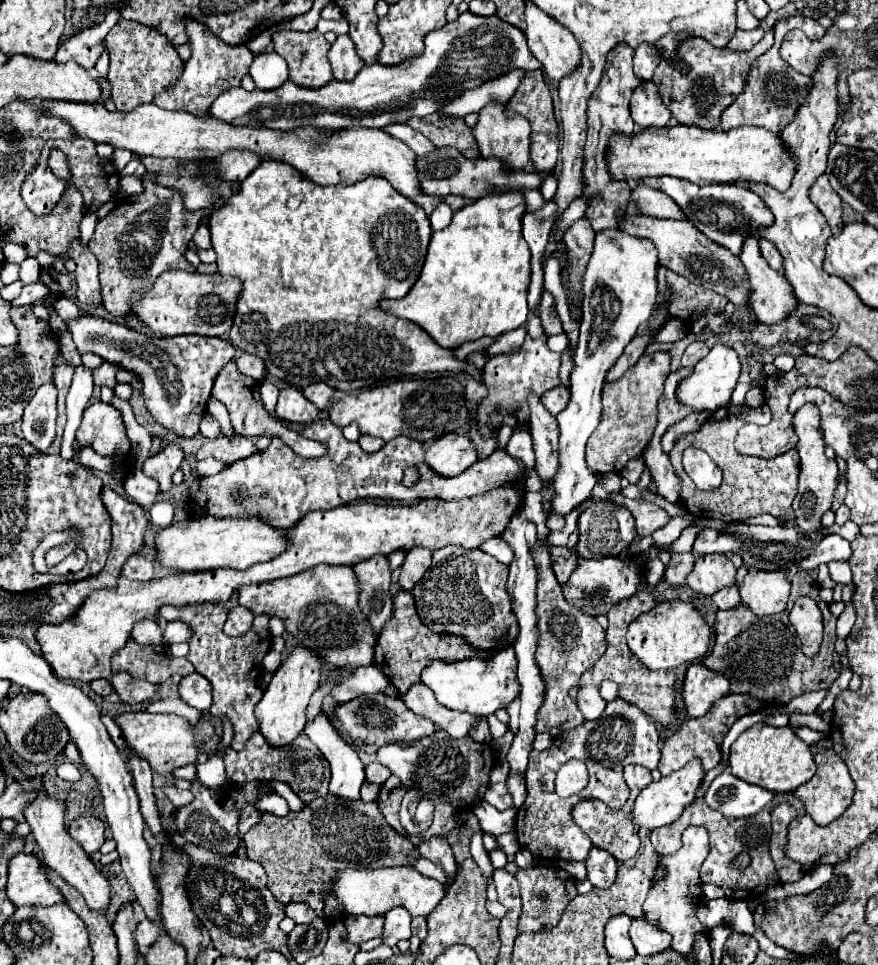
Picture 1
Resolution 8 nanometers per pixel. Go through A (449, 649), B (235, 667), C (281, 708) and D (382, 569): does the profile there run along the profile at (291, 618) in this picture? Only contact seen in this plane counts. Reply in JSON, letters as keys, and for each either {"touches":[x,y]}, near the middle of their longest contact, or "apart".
{"A":{"touches":[374,648]},"B":{"touches":[263,613]},"C":{"touches":[312,651]},"D":{"touches":[359,602]}}

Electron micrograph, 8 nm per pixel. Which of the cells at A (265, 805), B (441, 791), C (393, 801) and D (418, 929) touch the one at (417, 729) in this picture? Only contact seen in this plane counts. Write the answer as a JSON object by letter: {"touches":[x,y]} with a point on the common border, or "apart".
{"A":"apart","B":{"touches":[405,743]},"C":"apart","D":"apart"}

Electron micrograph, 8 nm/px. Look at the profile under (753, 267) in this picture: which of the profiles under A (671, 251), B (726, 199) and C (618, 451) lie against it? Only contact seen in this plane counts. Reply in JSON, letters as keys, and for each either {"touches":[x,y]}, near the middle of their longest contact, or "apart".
{"A":{"touches":[747,278]},"B":{"touches":[744,241]},"C":"apart"}

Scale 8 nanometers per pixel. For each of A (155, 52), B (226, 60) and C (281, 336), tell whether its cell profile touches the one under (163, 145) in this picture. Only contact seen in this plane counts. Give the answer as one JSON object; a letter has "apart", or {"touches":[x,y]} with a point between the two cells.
{"A":{"touches":[134,107]},"B":{"touches":[178,110]},"C":{"touches":[350,184]}}

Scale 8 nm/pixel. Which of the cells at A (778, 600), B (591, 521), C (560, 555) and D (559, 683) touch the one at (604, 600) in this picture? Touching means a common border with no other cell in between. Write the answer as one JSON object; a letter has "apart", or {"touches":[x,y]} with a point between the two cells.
{"A":"apart","B":{"touches":[599,558]},"C":{"touches":[572,572]},"D":{"touches":[574,604]}}

